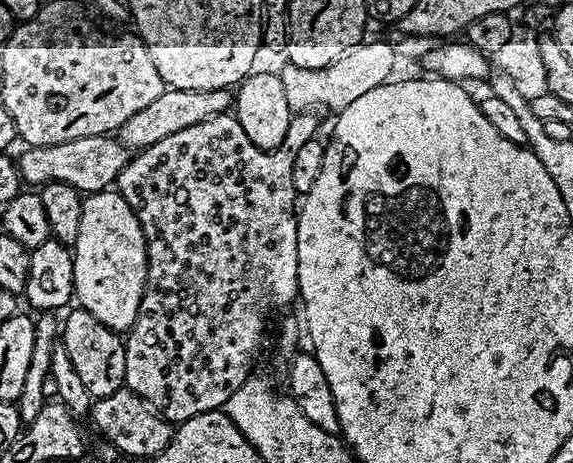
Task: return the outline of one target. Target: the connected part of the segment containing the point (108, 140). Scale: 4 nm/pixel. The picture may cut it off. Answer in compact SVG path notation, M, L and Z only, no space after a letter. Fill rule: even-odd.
M97 134L96 136L84 136L80 140L68 140L64 144L52 144L51 146L32 146L23 149L22 155L17 155L16 165L18 176L27 187L41 188L48 182L63 182L74 186L79 192L97 192L113 187L118 181L120 172L131 160L131 151L117 137Z

